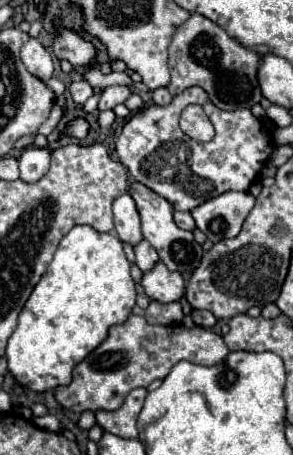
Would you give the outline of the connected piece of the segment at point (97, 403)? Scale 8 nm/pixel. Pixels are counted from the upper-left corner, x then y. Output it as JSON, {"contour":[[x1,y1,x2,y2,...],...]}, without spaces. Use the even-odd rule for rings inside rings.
{"contour":[[129,315,123,325,115,325,109,329,107,339,87,355,81,363,75,365,73,381,67,387,55,387,55,399,75,413,83,411,97,411,97,409,119,409,125,395,131,389,147,387,155,379,165,379,171,367,177,361,191,361,197,365,219,365,227,359,229,349,221,335,213,333,205,327,163,327,163,325,149,325,145,317]]}

